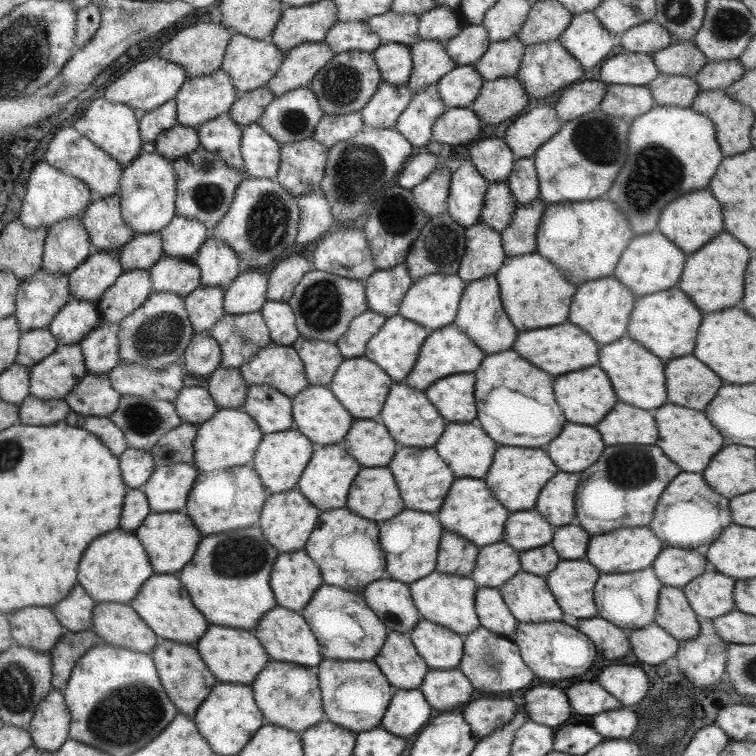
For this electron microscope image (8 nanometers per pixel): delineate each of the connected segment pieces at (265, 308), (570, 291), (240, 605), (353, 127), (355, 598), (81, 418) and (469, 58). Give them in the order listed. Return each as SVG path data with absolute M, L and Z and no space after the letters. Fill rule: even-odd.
M266 300L259 310L268 328L270 342L275 345L289 346L298 337L295 316L286 302Z
M533 252L505 257L494 277L497 281L501 306L519 333L567 322L568 308L571 297L576 292L576 286L563 279L555 269L555 265L541 255ZM521 306L529 308L529 312L519 312Z
M256 525L255 528L229 530L202 537L193 558L175 575L193 606L208 620L209 625L249 630L256 627L258 620L276 606L269 578L277 552L265 541Z
M360 111L342 115L323 115L314 128L313 139L331 148L337 142L346 141L362 129Z
M323 583L303 607L301 615L319 643L323 659L371 661L383 646L389 632L360 594Z
M69 412L64 423L69 427L77 427L95 435L114 457L118 457L127 448L123 433L108 416L94 417Z
M463 25L459 34L444 44L445 53L457 65L472 65L487 51L488 35L482 25Z

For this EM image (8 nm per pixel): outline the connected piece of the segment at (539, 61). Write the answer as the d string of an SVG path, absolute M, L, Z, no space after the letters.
M557 39L524 46L524 56L518 68L517 80L529 97L553 96L554 98L562 90L578 82L583 73L585 70L581 68L579 62L571 57L571 54L561 46L560 40Z

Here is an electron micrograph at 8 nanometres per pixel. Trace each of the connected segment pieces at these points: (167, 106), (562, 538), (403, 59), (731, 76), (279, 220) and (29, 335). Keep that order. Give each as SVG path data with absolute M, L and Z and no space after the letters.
M174 99L168 100L157 108L147 111L138 119L141 142L154 142L161 131L177 125Z
M566 525L554 528L550 545L561 560L579 560L585 556L589 534L579 526Z
M395 42L382 44L372 53L372 58L377 65L381 81L394 86L408 82L411 73L409 46Z
M738 59L708 62L698 70L693 80L701 91L707 89L723 91L727 86L737 82L745 71Z
M245 176L233 194L223 218L209 230L209 237L221 239L249 268L257 270L265 267L295 240L298 227L299 209L295 196L281 188L277 181L266 178Z
M47 329L21 331L18 338L18 350L13 362L31 368L42 358L53 353L57 341Z

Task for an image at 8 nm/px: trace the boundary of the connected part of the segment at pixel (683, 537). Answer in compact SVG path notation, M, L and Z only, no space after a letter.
M681 471L671 479L657 500L653 519L648 528L661 541L661 546L694 549L702 544L710 545L729 524L732 524L728 500L716 494L707 485L701 473Z

